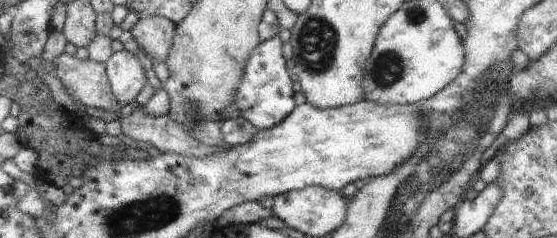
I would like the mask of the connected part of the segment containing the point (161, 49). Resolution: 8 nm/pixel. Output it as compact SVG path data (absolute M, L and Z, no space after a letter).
M164 17L139 19L130 30L143 52L155 62L167 62L172 50L177 24Z

